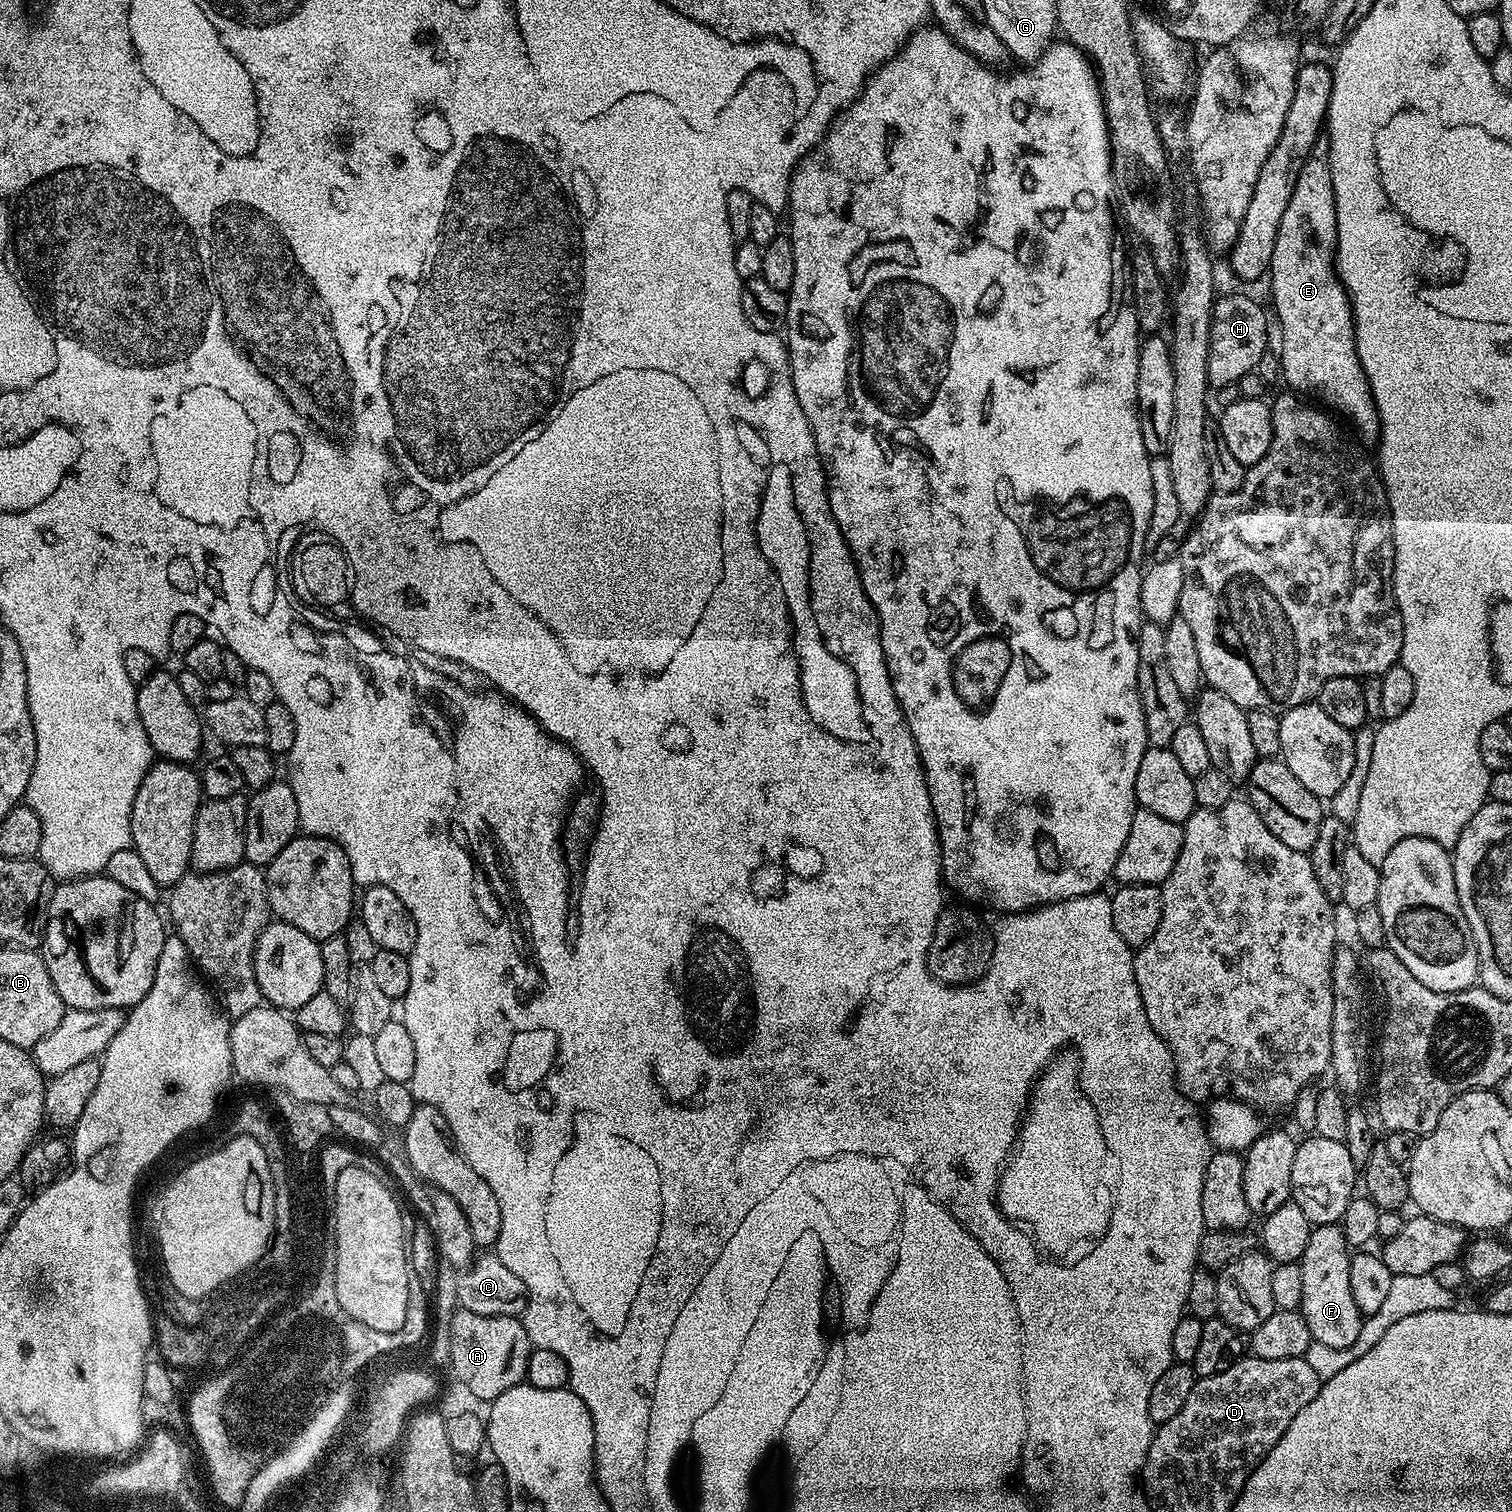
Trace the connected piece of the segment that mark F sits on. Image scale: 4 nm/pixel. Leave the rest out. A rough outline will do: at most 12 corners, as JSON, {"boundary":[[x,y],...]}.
{"boundary":[[1339,1224],[1313,1227],[1299,1312],[1315,1343],[1345,1348],[1362,1317]]}

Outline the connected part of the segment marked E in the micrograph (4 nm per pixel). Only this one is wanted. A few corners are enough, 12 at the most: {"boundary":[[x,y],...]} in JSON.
{"boundary":[[1309,156],[1282,214],[1271,276],[1293,393],[1380,416],[1336,274],[1334,182]]}

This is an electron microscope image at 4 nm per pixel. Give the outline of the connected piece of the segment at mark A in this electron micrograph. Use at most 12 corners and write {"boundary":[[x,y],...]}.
{"boundary":[[452,1316],[450,1368],[476,1400],[521,1383],[523,1319]]}

